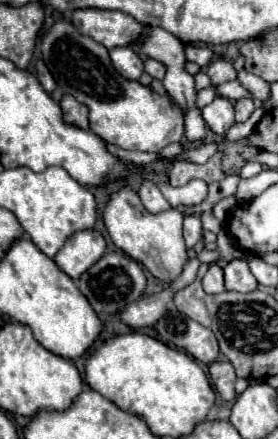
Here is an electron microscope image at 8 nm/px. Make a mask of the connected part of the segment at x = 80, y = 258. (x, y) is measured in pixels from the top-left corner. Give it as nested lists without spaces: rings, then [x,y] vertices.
[[[82,230],[72,234],[64,248],[54,256],[62,272],[66,272],[74,282],[104,254],[106,242],[96,230]]]

